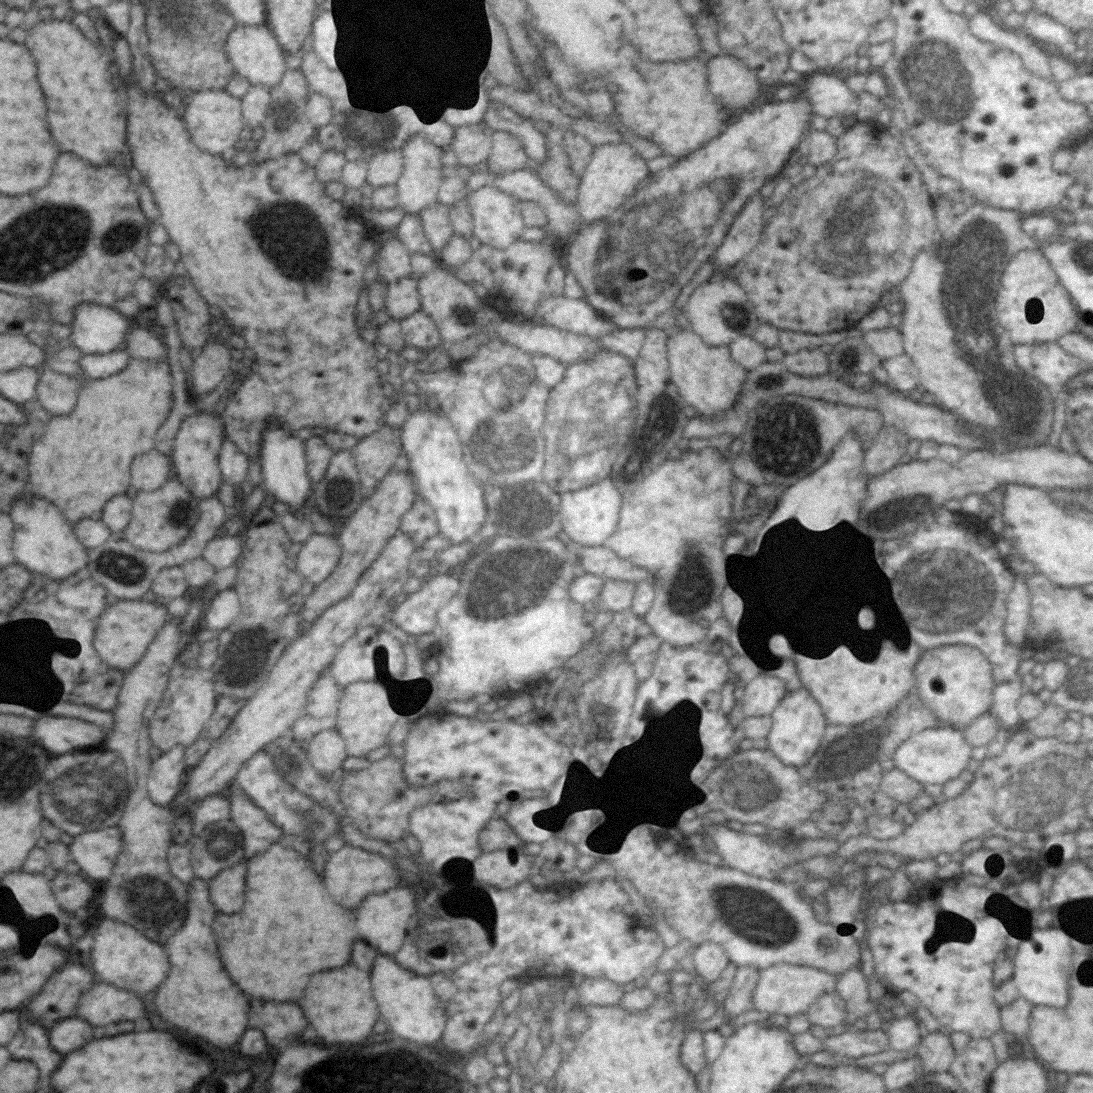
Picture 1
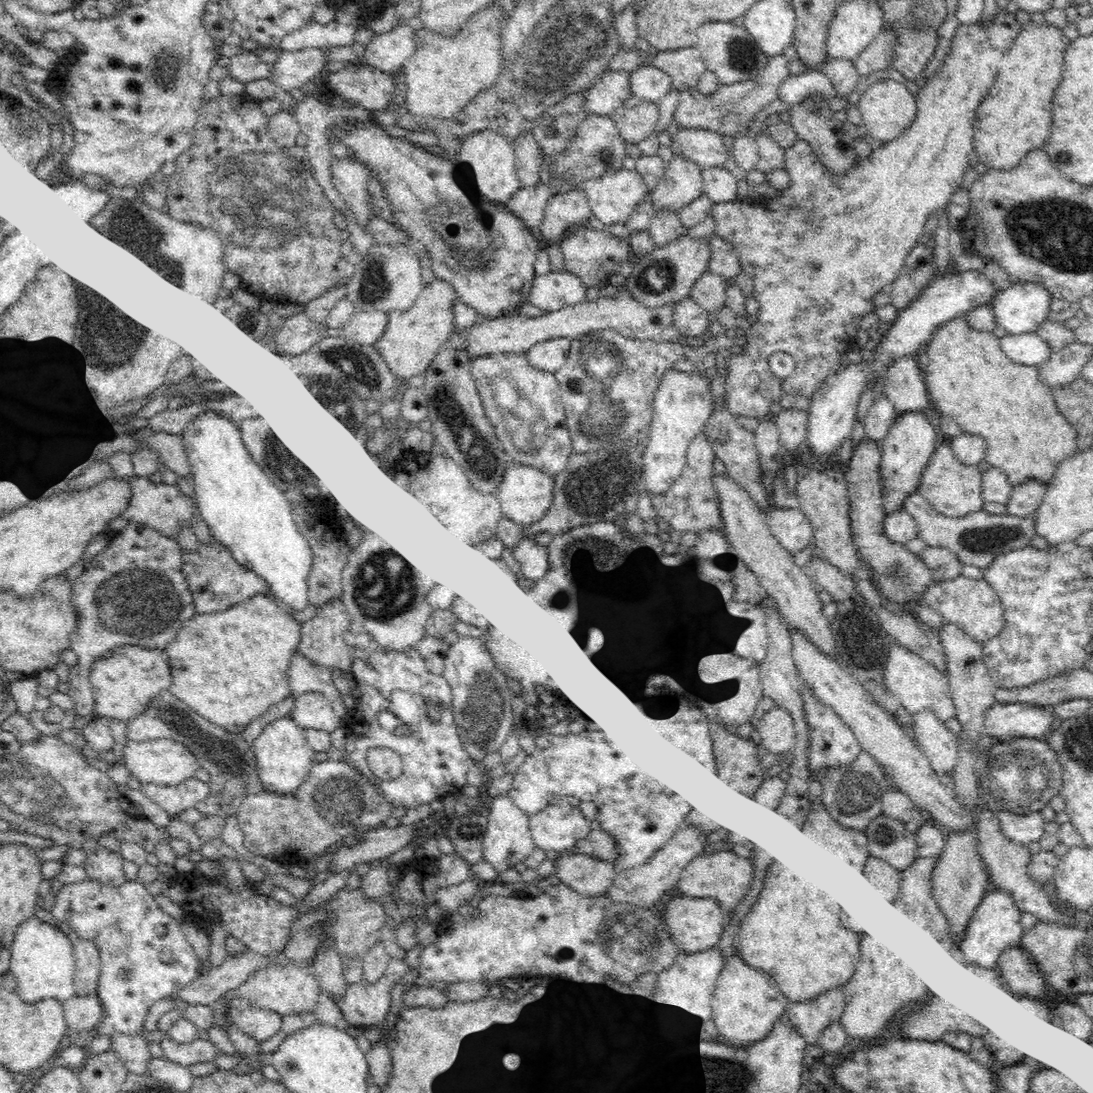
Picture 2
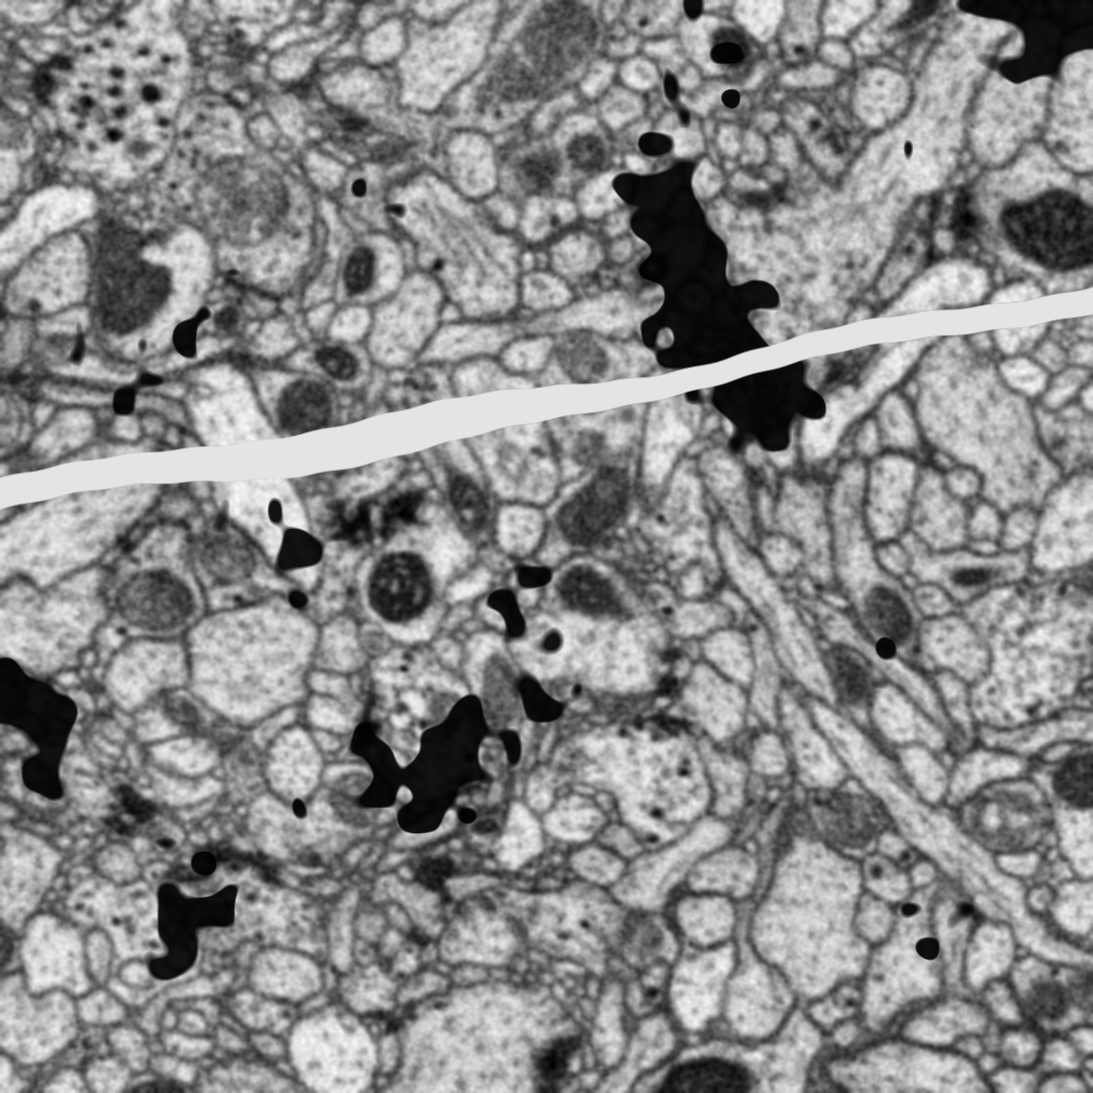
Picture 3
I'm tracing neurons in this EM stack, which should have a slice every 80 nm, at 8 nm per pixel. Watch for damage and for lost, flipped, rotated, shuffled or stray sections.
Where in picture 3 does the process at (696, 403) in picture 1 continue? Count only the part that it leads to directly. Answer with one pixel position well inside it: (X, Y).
(403, 326)

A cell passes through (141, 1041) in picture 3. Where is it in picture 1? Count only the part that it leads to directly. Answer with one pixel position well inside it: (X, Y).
(936, 1052)

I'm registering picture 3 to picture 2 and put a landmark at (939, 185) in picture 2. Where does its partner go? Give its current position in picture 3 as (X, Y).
(930, 177)

